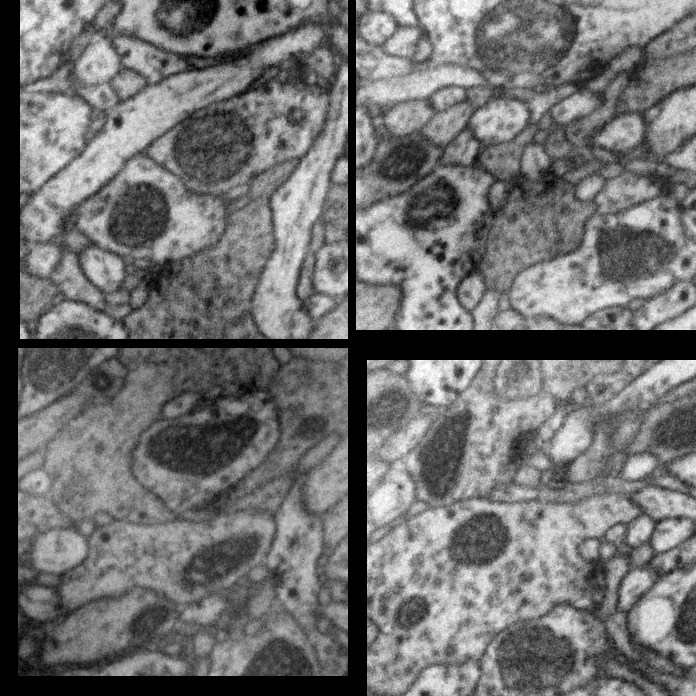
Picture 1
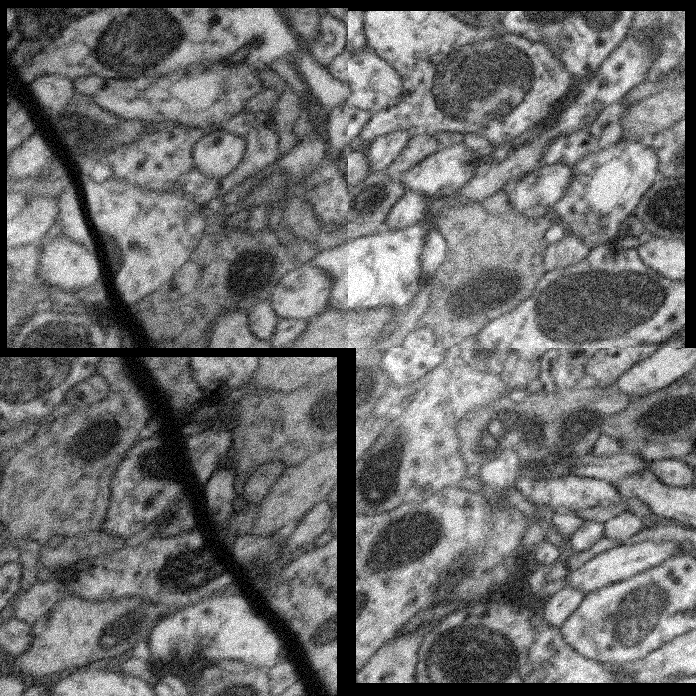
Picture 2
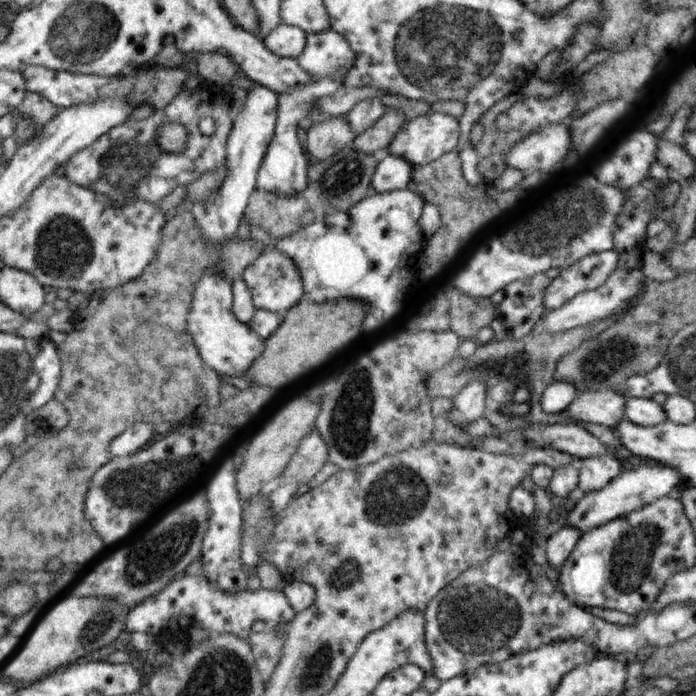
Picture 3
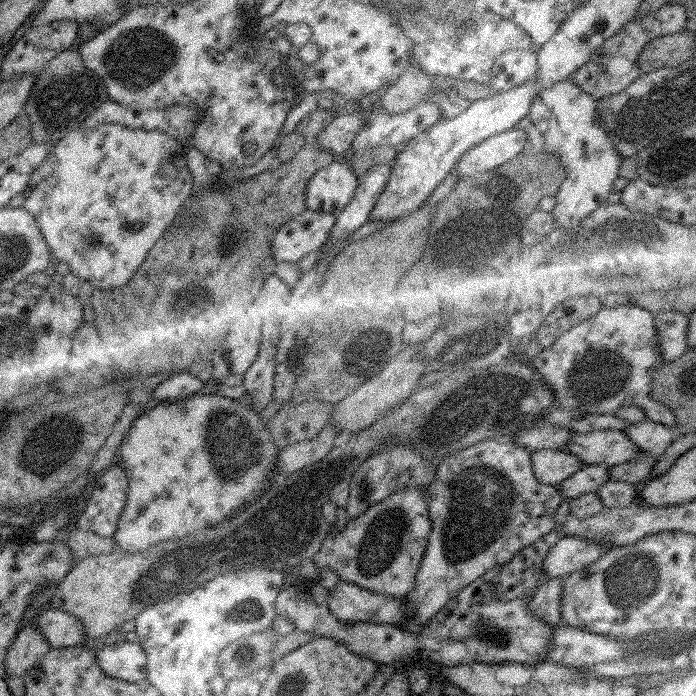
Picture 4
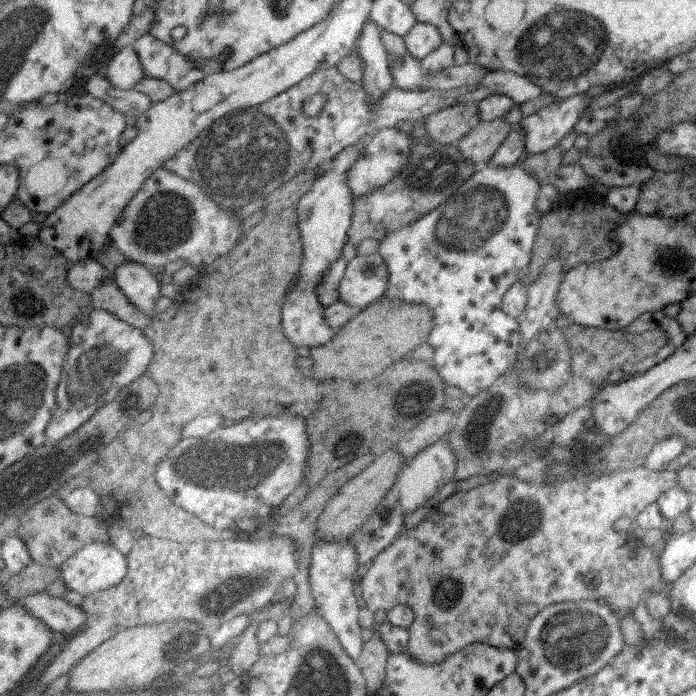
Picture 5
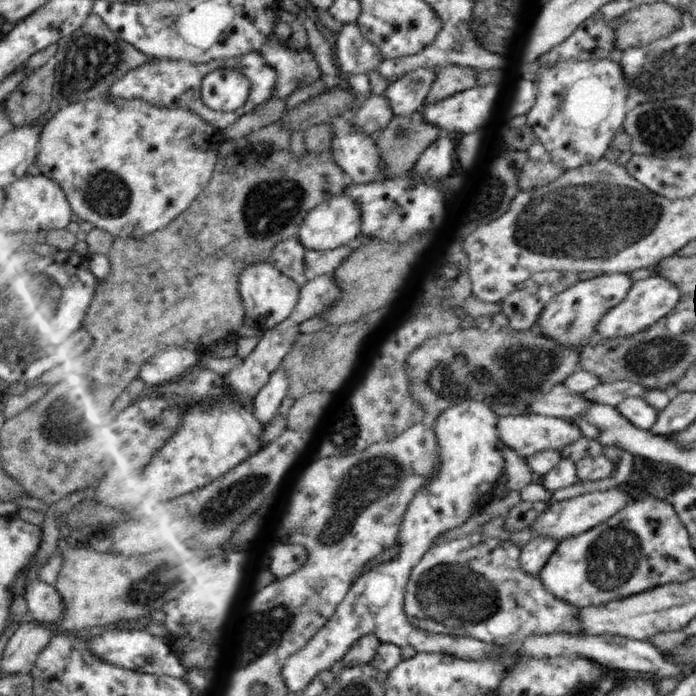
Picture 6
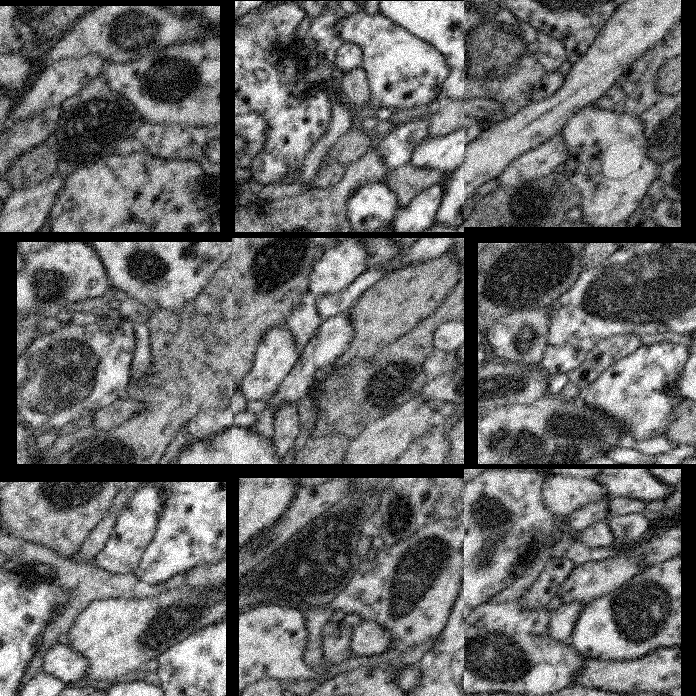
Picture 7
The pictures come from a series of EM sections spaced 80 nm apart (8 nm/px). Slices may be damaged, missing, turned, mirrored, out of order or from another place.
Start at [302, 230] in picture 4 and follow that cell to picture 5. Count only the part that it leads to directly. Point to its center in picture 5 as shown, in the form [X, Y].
[366, 280]

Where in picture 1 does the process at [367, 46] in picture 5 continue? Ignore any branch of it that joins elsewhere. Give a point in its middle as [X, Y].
[280, 315]

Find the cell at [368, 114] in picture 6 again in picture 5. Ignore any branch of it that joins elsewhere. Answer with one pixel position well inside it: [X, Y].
[450, 125]

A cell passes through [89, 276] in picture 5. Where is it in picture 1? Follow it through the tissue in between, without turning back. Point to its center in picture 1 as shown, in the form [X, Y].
[43, 260]

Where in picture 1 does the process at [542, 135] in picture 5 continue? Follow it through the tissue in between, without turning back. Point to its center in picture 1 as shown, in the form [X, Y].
[498, 121]

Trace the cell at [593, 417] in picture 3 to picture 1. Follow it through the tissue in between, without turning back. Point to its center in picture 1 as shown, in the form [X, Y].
[694, 470]

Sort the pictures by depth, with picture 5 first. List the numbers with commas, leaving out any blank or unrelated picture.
5, 1, 3, 2, 6, 7, 4

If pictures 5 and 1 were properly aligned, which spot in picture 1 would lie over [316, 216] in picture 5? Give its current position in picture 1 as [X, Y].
[288, 210]

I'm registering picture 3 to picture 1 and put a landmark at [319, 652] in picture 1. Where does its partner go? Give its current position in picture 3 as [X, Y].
[257, 649]

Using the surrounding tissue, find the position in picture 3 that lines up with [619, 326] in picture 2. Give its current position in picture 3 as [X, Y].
[574, 238]

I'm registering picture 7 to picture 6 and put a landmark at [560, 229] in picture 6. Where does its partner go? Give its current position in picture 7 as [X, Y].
[624, 296]

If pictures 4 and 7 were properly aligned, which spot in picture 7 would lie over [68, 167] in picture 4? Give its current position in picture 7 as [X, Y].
[99, 190]

